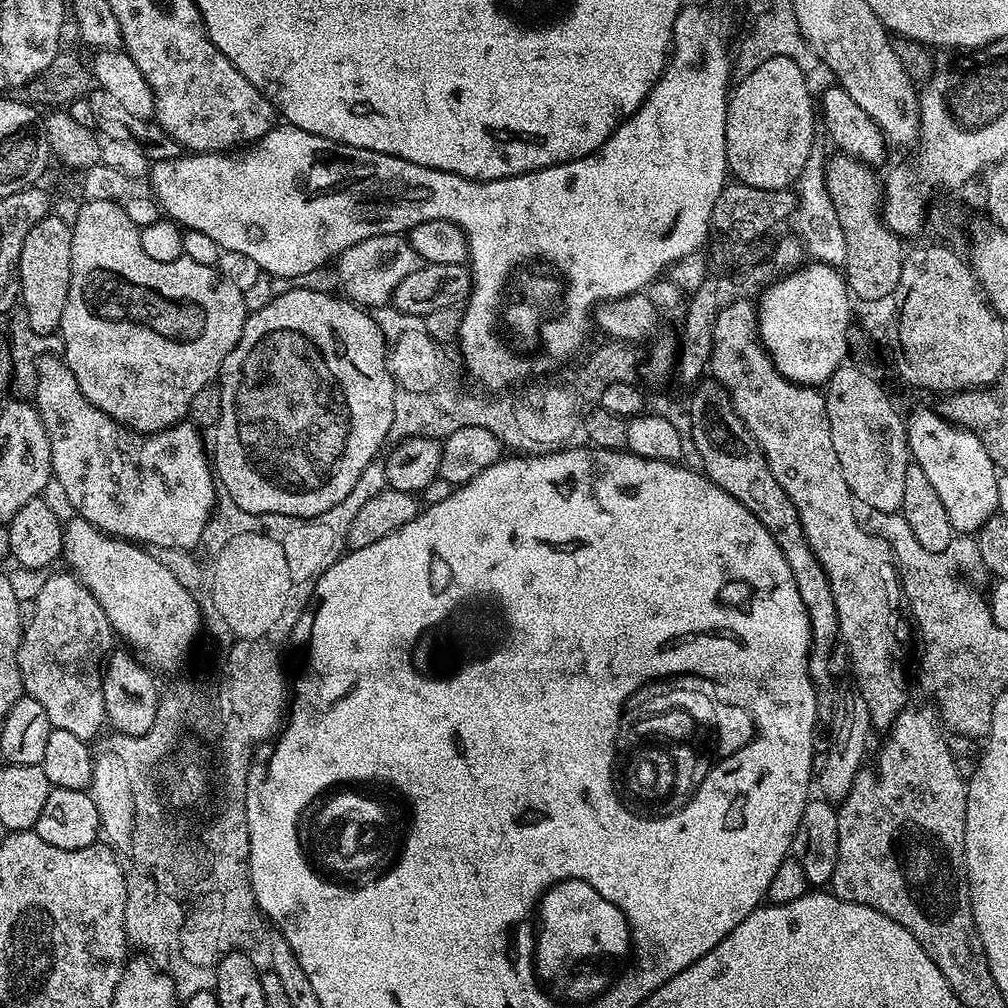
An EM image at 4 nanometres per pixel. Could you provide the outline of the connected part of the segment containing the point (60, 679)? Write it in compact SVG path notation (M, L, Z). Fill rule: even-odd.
M64 572L52 574L38 594L35 612L26 620L18 663L25 693L46 710L52 727L92 742L106 728L99 636L100 624L107 625L108 619L87 586L75 574Z

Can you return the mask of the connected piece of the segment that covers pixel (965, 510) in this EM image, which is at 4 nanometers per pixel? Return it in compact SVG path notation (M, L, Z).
M916 408L906 416L908 451L911 459L926 473L926 478L938 490L938 498L942 498L942 506L946 506L946 514L950 514L950 522L957 533L975 534L988 519L998 512L998 469L990 454L982 446L980 439L963 427L951 424L940 415L939 411L928 408Z

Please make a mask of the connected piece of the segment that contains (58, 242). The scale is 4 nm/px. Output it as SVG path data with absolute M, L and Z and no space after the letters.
M59 214L42 218L30 234L26 234L26 243L22 245L20 259L20 304L29 316L29 326L34 331L52 334L59 329L62 322L62 310L66 310L66 298L70 294L70 278L72 277L72 225Z

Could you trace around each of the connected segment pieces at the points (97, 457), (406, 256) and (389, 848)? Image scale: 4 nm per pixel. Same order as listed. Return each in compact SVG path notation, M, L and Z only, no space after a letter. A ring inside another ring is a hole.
M47 354L41 357L37 362L38 372L38 388L34 399L34 407L40 413L42 422L48 431L50 438L50 450L52 451L52 474L54 480L61 484L65 490L67 498L72 503L75 515L79 519L90 522L94 527L99 528L101 532L122 540L131 540L141 546L147 546L152 550L160 550L156 548L180 548L176 550L196 550L201 547L204 531L212 518L213 512L216 511L218 503L218 481L214 475L214 464L210 459L210 452L204 449L204 440L201 429L197 428L191 422L181 422L175 424L172 428L167 428L161 432L142 433L136 432L133 428L127 428L124 424L119 424L114 418L110 418L110 414L106 414L102 410L98 410L98 406L94 406L86 398L86 394L82 394L82 390L78 386L78 382L74 378L74 374L70 370L70 366L64 359L56 354Z
M385 234L383 236L375 236L374 238L366 238L362 242L350 246L339 256L338 271L340 273L340 288L343 295L351 300L353 304L357 306L365 304L369 310L375 310L387 305L391 301L398 282L402 282L402 278L406 278L408 274L414 274L414 270L421 267L421 264L420 256L408 245L408 241L403 235Z
M351 776L348 780L335 780L334 786L329 791L308 796L308 800L304 800L304 808L300 808L300 812L296 812L295 828L296 852L300 852L300 860L304 860L304 868L308 868L308 872L312 872L312 876L316 876L316 880L320 880L320 884L328 884L328 888L340 888L340 892L365 892L367 888L373 888L375 884L380 884L380 880L388 880L388 876L392 876L392 872L396 872L396 868L400 868L400 860L404 860L404 852L408 852L408 840L412 840L412 828L416 828L416 804L413 802L412 796L408 796L408 792L404 792L404 788L400 788L400 784L394 784L393 780L380 780L380 776ZM356 788L390 790L392 797L389 800L368 800L356 808L355 802L352 801L356 796Z

